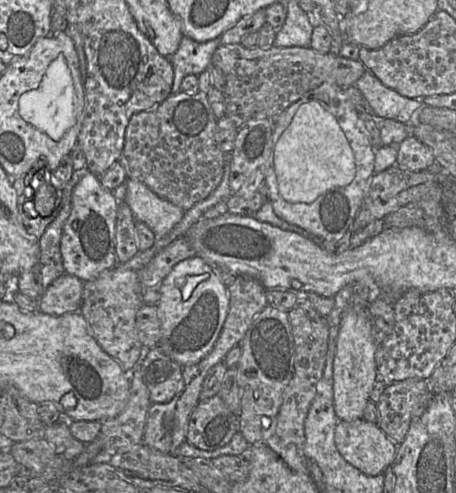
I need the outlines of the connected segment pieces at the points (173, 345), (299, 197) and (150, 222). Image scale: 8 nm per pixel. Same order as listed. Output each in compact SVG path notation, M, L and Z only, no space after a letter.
M193 256L176 264L160 283L160 299L156 304L160 321L157 347L182 367L201 361L212 350L226 319L229 307L227 287L213 273L211 266L200 256Z
M316 101L298 108L275 145L273 164L279 194L289 203L312 203L326 191L347 186L355 176L353 153L342 129Z
M128 177L125 184L127 192L124 201L132 210L135 220L144 222L154 232L156 239L166 236L183 218L183 209L159 197L142 182Z

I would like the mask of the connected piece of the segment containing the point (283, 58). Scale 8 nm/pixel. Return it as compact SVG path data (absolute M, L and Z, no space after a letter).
M233 44L233 45L220 45L214 52L212 56L211 66L213 68L218 68L222 71L225 80L226 80L226 88L224 91L224 105L225 105L225 116L228 117L233 121L233 123L239 128L241 127L245 122L247 122L250 119L262 119L262 118L268 118L271 120L275 120L274 124L276 122L276 119L278 116L286 110L291 104L298 101L304 94L307 92L317 88L322 83L326 81L334 81L336 84L338 84L341 88L346 88L349 86L353 86L356 81L365 73L366 68L359 60L352 60L343 58L337 54L334 53L320 53L315 50L313 50L310 47L285 47L285 48L278 48L272 46L269 49L260 49L258 47L254 48L244 48L241 44Z

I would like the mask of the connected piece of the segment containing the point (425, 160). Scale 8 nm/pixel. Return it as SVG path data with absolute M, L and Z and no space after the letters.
M409 135L398 144L395 165L400 169L419 172L432 169L436 164L429 147Z

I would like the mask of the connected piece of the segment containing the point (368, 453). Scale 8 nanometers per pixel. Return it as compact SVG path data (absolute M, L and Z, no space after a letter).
M364 418L339 421L334 440L342 457L368 476L378 476L393 465L398 447L377 424Z

